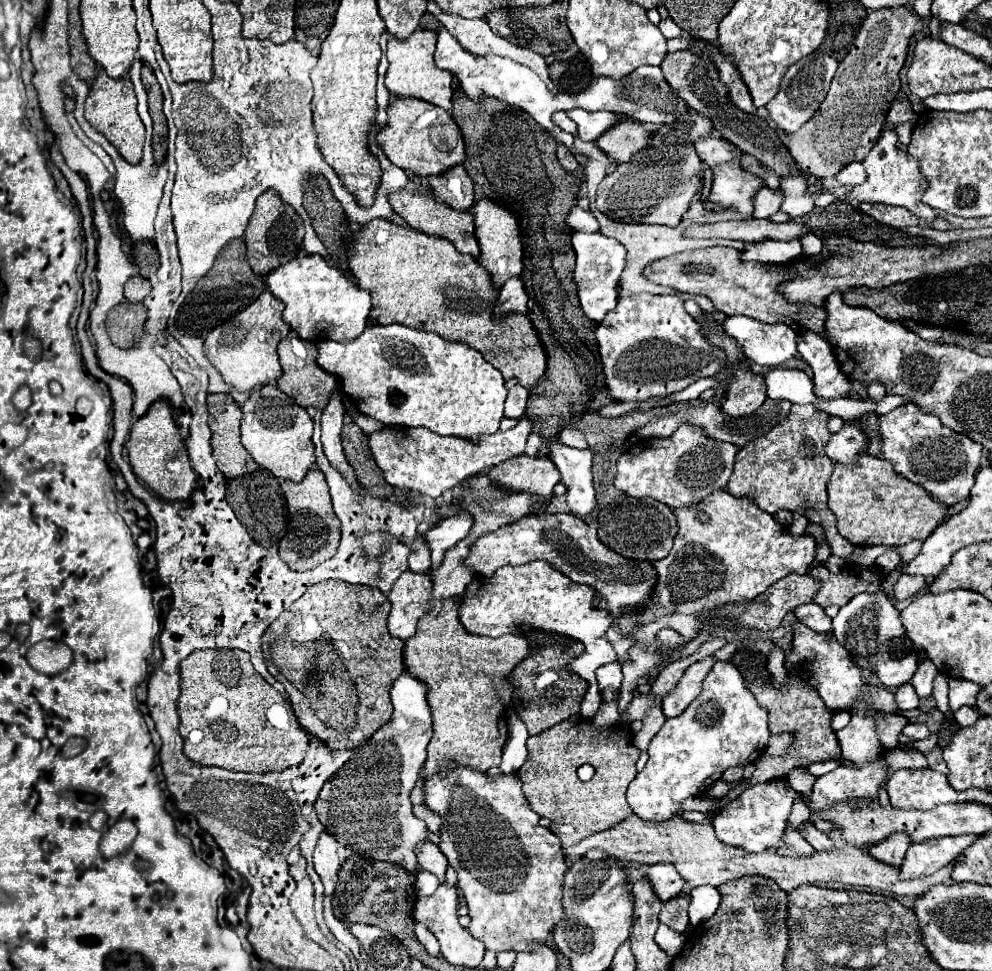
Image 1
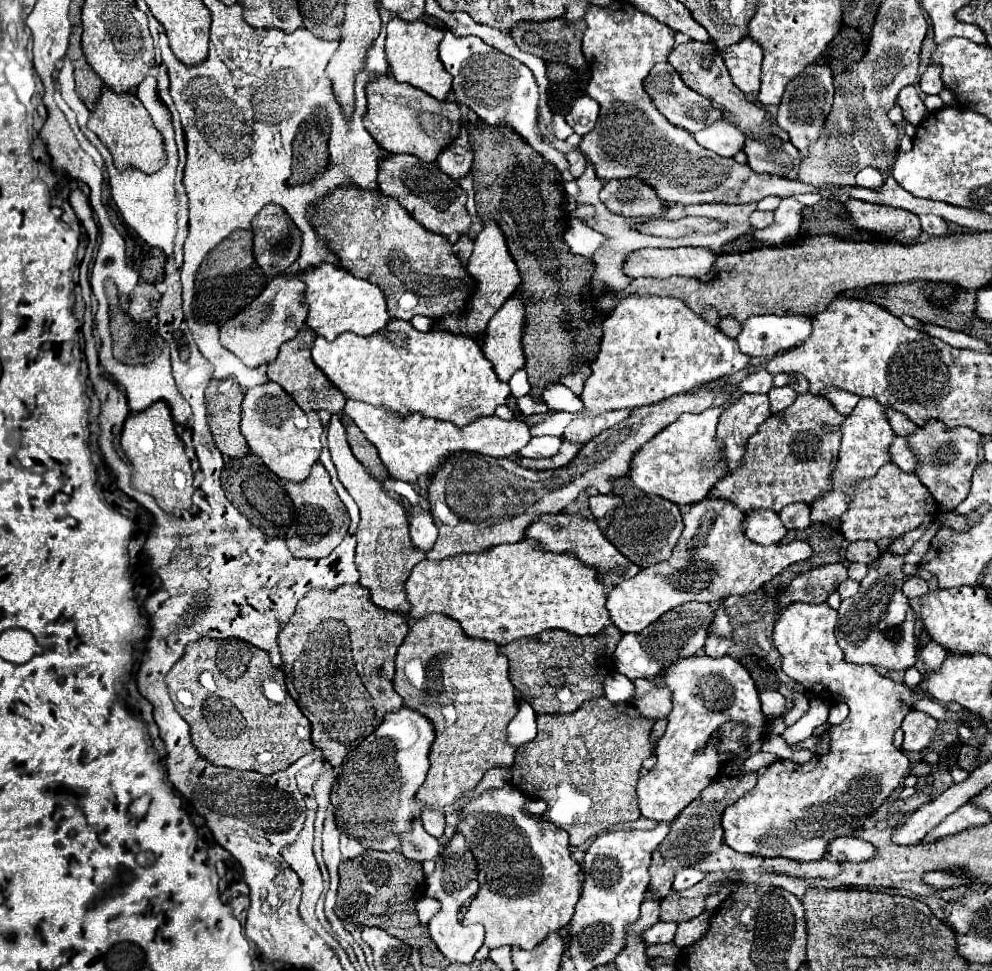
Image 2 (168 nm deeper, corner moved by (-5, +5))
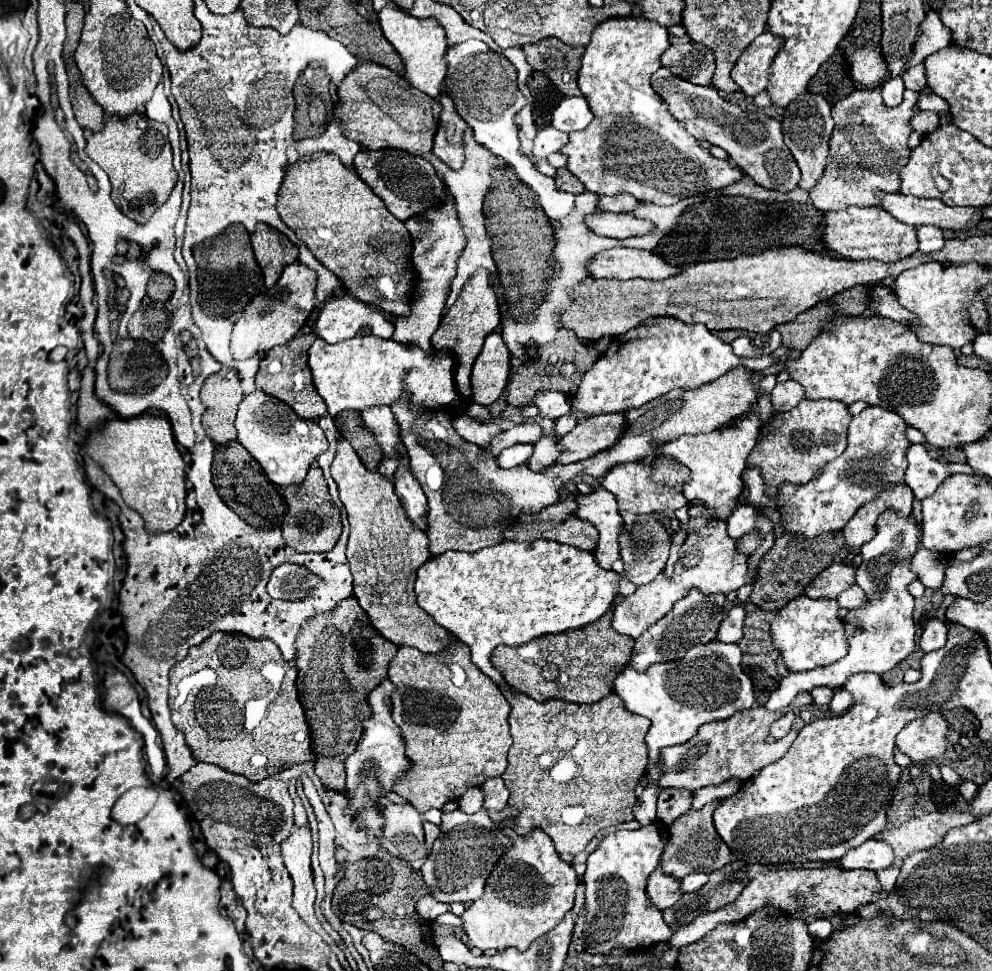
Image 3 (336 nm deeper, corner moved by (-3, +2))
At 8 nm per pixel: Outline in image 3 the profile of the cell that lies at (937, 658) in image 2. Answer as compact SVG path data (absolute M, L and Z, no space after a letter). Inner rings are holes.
M938 616L930 618L926 624L924 624L924 634L920 638L920 648L924 652L930 652L930 650L938 650L946 644L946 632L948 632L948 626L944 624L944 620L940 620Z

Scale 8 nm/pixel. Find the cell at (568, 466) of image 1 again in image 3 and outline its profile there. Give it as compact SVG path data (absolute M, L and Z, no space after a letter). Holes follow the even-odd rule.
M516 444L516 446L502 450L500 456L496 458L496 462L500 462L500 466L504 466L504 468L514 468L518 464L526 464L528 458L532 456L532 452L534 452L534 448L530 444Z

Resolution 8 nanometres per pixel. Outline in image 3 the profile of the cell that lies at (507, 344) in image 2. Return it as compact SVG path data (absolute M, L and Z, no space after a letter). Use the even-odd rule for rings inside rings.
M492 332L472 368L472 402L490 406L500 398L510 376L510 354L498 332Z

